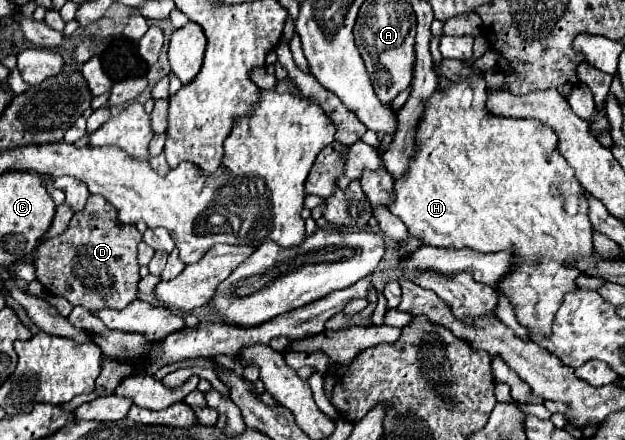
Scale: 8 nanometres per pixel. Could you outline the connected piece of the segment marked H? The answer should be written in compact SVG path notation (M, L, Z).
M472 76L466 78L464 82L458 84L450 84L448 90L434 92L430 100L426 100L426 110L422 114L422 120L418 124L418 134L416 134L416 142L418 142L418 150L410 162L410 170L394 182L394 192L396 192L396 202L390 206L390 212L398 218L402 218L402 222L408 226L410 234L416 234L424 246L446 246L446 248L472 248L476 252L496 252L496 250L510 250L512 254L512 266L510 266L510 274L504 276L494 290L500 296L506 296L512 302L512 308L516 312L518 322L530 330L530 332L538 332L538 334L548 334L548 330L552 328L552 318L556 314L556 310L562 306L564 302L564 294L570 294L572 290L576 290L576 278L582 276L584 272L576 270L576 258L584 258L584 256L592 256L594 254L594 246L592 246L592 224L588 220L588 202L582 194L582 186L576 180L572 168L568 166L568 162L562 158L560 150L558 150L558 136L554 134L554 130L550 126L544 126L540 120L514 120L514 118L498 118L492 116L486 106L486 82L482 76Z

